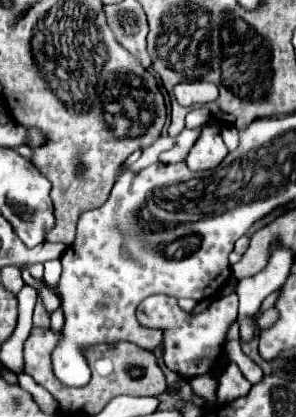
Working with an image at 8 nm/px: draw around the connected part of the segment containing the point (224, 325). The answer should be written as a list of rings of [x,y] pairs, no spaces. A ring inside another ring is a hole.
[[[151,295],[147,297],[145,301],[139,303],[137,307],[137,321],[143,325],[143,327],[149,327],[149,329],[161,329],[163,331],[163,357],[165,357],[165,365],[177,373],[183,381],[191,381],[199,375],[205,375],[205,373],[211,373],[215,371],[215,367],[219,365],[219,359],[223,357],[223,345],[227,341],[227,331],[231,327],[231,323],[235,321],[237,317],[237,297],[235,295],[227,295],[227,297],[221,297],[221,299],[215,299],[209,303],[209,307],[201,313],[185,313],[179,305],[177,305],[177,299],[169,297],[169,295]]]

